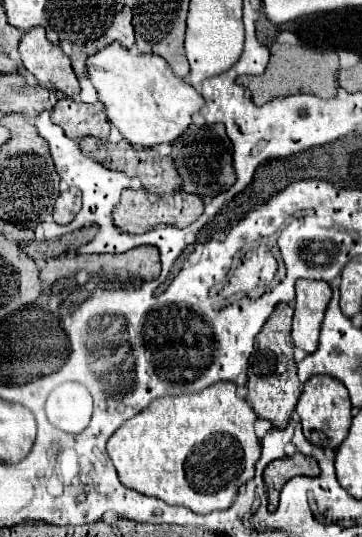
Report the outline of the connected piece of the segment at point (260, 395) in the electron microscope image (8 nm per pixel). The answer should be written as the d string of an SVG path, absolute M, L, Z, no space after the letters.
M279 303L263 329L255 337L255 351L251 355L251 365L247 371L247 401L259 415L259 419L267 419L277 429L285 429L289 425L291 413L301 395L301 381L297 379L297 367L293 361L293 341L291 341L291 319L293 309L287 303Z

